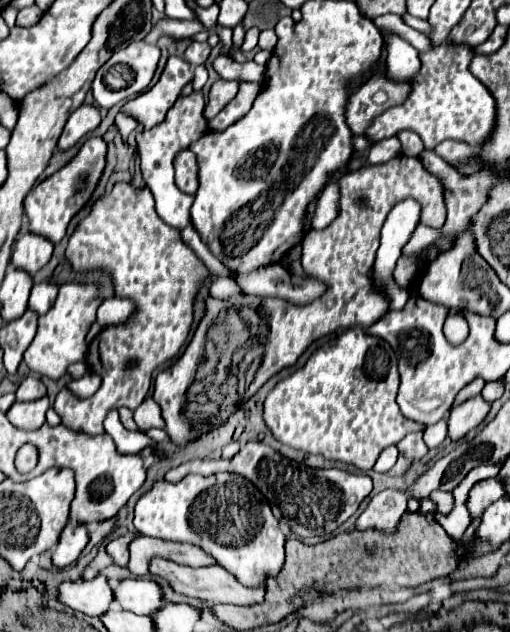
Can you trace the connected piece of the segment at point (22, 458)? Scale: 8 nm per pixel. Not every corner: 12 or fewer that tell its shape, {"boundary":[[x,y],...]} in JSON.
{"boundary":[[26,445],[16,453],[16,469],[32,471],[38,463],[38,451]]}

